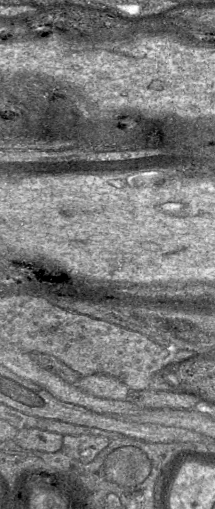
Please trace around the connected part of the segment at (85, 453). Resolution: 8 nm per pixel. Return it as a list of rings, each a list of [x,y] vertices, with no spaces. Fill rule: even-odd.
[[[80,434],[63,435],[62,451],[81,463],[91,462],[111,440],[105,436]]]

